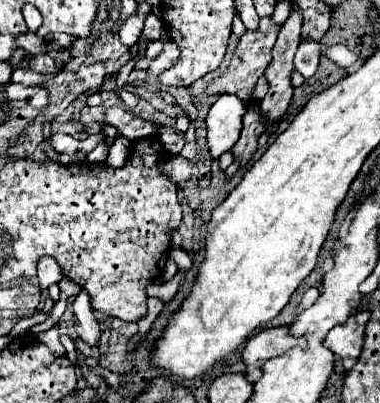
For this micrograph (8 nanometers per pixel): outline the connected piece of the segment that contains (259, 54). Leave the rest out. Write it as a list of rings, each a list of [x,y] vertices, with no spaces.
[[[261,17],[259,19],[259,27],[255,31],[245,31],[243,37],[239,39],[239,45],[231,57],[231,63],[227,67],[227,71],[223,75],[219,75],[207,89],[205,89],[205,95],[223,95],[223,93],[229,93],[229,95],[237,95],[249,111],[257,109],[259,103],[253,99],[253,89],[255,89],[255,83],[259,77],[265,75],[265,69],[269,67],[269,61],[271,61],[271,51],[273,51],[273,45],[277,41],[277,33],[281,31],[281,25],[275,23],[271,17]]]

